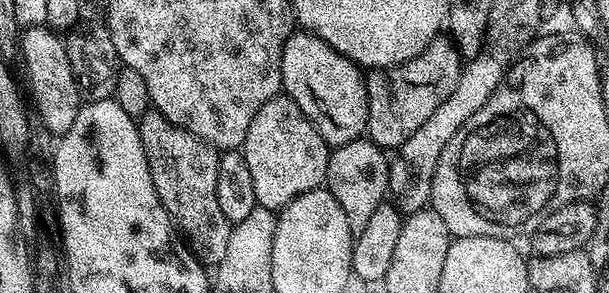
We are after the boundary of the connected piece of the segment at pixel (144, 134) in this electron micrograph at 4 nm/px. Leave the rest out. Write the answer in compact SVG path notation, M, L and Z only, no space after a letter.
M155 111L141 114L138 128L146 163L154 179L154 191L158 191L158 199L172 218L173 226L182 234L183 240L201 265L220 265L226 256L226 243L230 243L233 227L233 222L222 215L222 207L218 207L216 184L220 153L201 137L195 137L190 130L170 123Z

